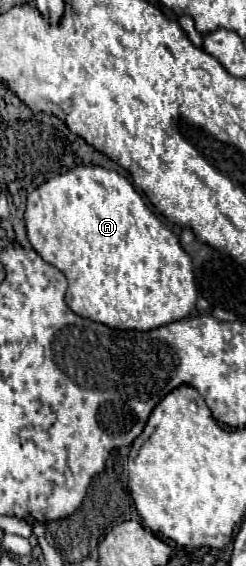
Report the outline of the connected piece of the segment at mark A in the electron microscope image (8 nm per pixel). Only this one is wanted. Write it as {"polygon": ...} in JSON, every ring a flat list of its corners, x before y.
{"polygon":[[76,166,38,186,28,196,24,218,32,248,66,276,66,304,74,314,118,330,152,330,186,318,196,306,198,291,190,256,174,232,146,208,134,186,118,172]]}

